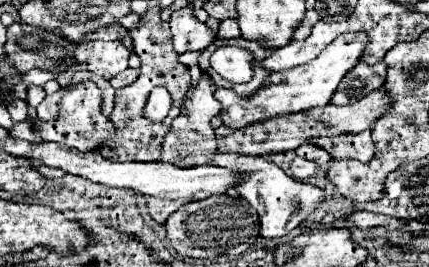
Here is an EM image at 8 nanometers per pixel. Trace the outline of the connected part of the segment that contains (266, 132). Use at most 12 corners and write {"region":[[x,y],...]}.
{"region":[[385,89],[245,129],[215,129],[219,151],[269,155],[313,137],[361,133],[393,105]]}

